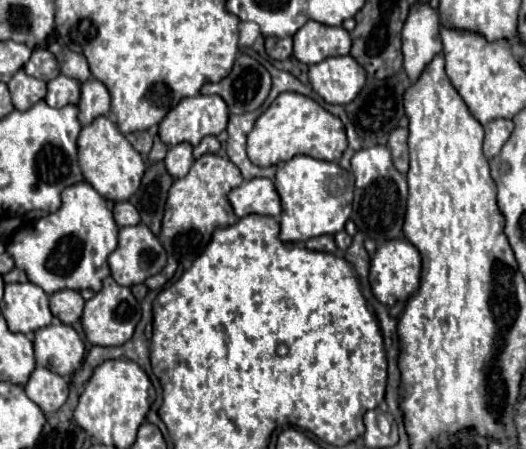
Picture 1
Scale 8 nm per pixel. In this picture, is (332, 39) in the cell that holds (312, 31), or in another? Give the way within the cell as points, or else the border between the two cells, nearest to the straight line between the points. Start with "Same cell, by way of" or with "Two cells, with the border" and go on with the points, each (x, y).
Same cell, by way of (324, 35)

